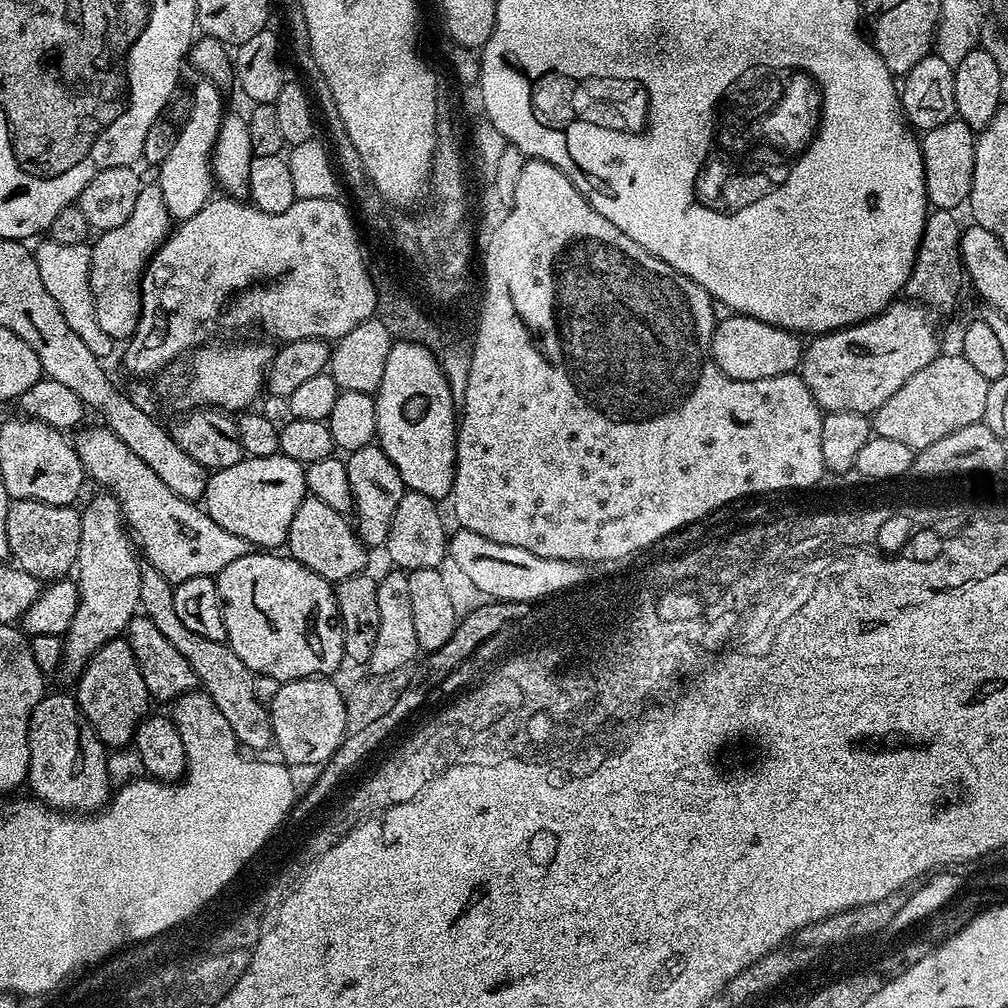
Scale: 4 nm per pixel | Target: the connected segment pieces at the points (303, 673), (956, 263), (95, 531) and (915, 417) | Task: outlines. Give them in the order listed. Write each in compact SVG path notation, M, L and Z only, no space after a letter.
M253 550L246 558L238 558L238 562L230 562L230 566L226 566L226 570L222 570L219 576L215 577L216 592L220 596L220 609L226 622L226 634L228 635L226 643L234 654L238 654L238 658L242 658L242 662L246 662L250 671L260 678L269 676L270 679L276 680L275 682L283 682L301 680L307 676L331 677L333 672L338 670L339 663L342 662L344 656L344 628L340 625L340 615L338 614L333 585L326 578L314 574L314 570L310 570L293 560L291 556L287 554L276 555L280 554L273 554L268 550Z
M938 208L929 211L920 245L914 258L912 273L906 285L906 292L913 301L919 302L929 309L937 308L940 312L948 312L956 304L956 295L966 288L964 266L960 263L960 233L962 224L956 221L955 211Z
M100 494L80 512L80 541L74 565L78 586L78 610L70 630L64 633L62 668L73 674L84 671L88 659L106 642L127 629L140 608L140 570L138 548L120 513L120 503L111 494Z
M963 354L955 355L936 356L934 362L930 362L930 366L922 366L922 370L902 386L902 390L890 394L890 398L886 398L871 417L873 433L919 450L930 446L930 442L938 442L938 438L946 438L946 434L962 426L981 423L989 381L982 378L970 362L966 362Z

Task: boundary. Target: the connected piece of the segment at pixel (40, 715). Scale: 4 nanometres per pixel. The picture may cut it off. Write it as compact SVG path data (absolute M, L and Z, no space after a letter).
M64 692L46 694L34 706L28 723L28 745L30 746L30 766L28 767L27 787L32 787L31 795L50 808L64 814L92 814L105 807L110 799L110 785L106 762L106 746L90 726L90 722L80 712L75 695Z

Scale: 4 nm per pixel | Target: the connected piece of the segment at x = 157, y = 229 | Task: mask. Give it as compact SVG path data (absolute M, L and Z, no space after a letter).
M144 186L138 194L138 202L134 202L130 218L126 218L122 226L95 237L96 244L91 245L92 257L88 263L90 290L94 298L94 314L98 314L98 326L110 334L112 341L124 342L134 334L140 317L140 278L169 232L170 217L159 187Z

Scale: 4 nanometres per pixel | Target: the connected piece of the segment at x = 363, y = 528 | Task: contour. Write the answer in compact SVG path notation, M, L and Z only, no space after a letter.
M373 442L347 453L346 474L350 478L356 533L369 549L375 550L379 544L380 547L387 545L390 526L398 510L398 502L402 502L406 491L402 478L398 474L398 466L394 466L394 462L386 458L379 443Z

